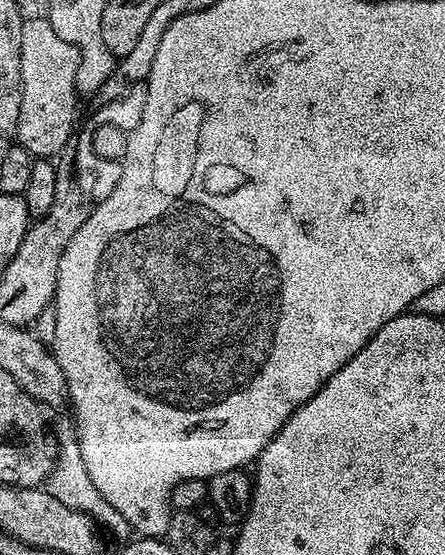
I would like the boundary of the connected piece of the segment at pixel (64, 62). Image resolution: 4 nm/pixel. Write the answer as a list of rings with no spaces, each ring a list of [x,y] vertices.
[[[41,17],[41,19],[26,18],[23,25],[23,53],[21,54],[21,93],[22,100],[19,101],[19,117],[17,125],[16,142],[20,146],[26,147],[30,155],[34,157],[57,157],[65,150],[66,145],[74,138],[75,126],[73,122],[77,119],[77,102],[79,96],[77,94],[77,86],[75,85],[75,73],[79,69],[79,61],[81,60],[81,53],[77,48],[67,45],[67,41],[63,41],[63,37],[58,37],[55,34],[55,29],[51,29],[48,18]]]

